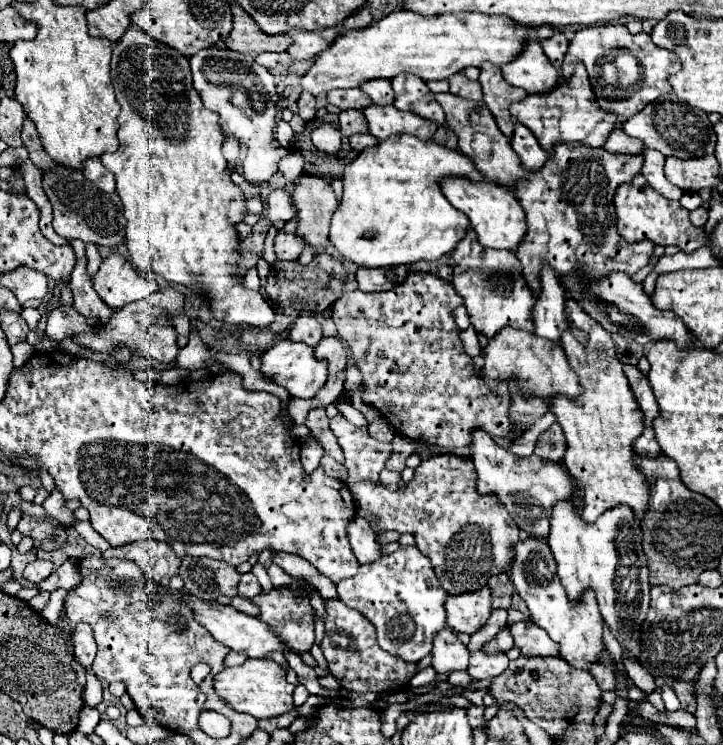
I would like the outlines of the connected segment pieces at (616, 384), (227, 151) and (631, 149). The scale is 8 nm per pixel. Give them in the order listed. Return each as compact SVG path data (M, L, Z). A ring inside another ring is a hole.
M566 298L566 316L570 324L560 342L570 368L576 372L580 386L584 388L584 394L574 401L558 395L549 405L549 411L556 416L568 440L564 464L584 490L582 518L586 522L594 522L606 508L614 508L618 504L632 506L636 516L642 518L648 510L648 484L632 464L632 442L644 430L642 412L638 410L634 392L624 376L623 364L616 356L616 346L610 334L572 298ZM574 330L586 334L586 344L578 342Z
M227 137L222 147L222 153L229 163L228 171L235 172L240 153L238 141L234 137Z
M616 128L610 132L604 148L610 152L616 152L616 154L640 154L644 150L644 144L640 140L626 136L620 128Z

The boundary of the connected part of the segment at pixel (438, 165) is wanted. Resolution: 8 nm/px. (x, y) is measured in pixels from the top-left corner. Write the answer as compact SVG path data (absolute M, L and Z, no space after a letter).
M394 134L378 146L362 150L344 170L344 194L332 216L330 244L346 260L362 268L400 264L410 266L418 260L438 260L440 256L452 252L456 244L466 236L468 220L446 200L442 190L438 188L438 180L444 176L468 176L470 180L482 180L482 174L474 168L468 156L430 140L422 142L410 134Z

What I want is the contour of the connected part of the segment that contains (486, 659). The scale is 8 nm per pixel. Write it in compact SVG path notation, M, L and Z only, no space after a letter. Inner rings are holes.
M476 650L470 656L470 666L468 674L476 680L500 676L508 668L508 656L506 652L482 652Z

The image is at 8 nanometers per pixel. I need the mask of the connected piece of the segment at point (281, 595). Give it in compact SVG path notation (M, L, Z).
M294 578L292 584L272 588L270 592L254 596L254 600L250 600L250 602L260 608L258 618L262 618L266 624L270 624L294 652L306 652L314 644L314 608L310 604L312 592L316 592L314 586L310 586L302 578Z

